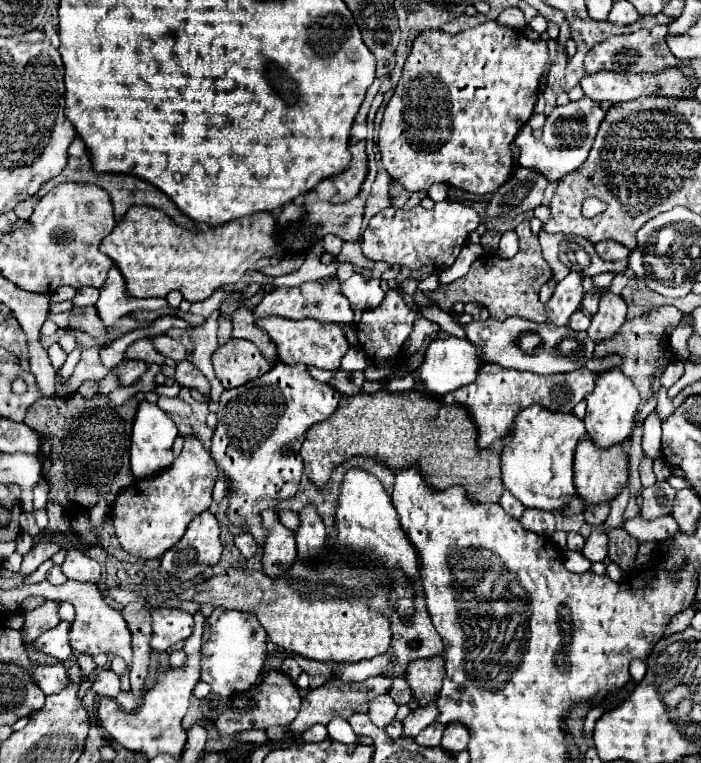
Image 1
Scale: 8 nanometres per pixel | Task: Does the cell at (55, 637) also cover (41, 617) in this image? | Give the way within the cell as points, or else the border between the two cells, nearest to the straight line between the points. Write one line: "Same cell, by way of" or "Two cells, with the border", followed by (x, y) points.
Two cells, with the border (59, 663), (57, 658), (36, 648), (35, 641), (44, 632), (57, 626), (61, 620)

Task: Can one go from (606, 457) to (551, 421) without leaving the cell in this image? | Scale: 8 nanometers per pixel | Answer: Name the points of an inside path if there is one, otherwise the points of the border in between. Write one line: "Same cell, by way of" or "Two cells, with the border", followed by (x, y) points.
Two cells, with the border (576, 495), (576, 485), (574, 484), (573, 471), (574, 456), (578, 442), (580, 442), (580, 440), (585, 435), (587, 435)

